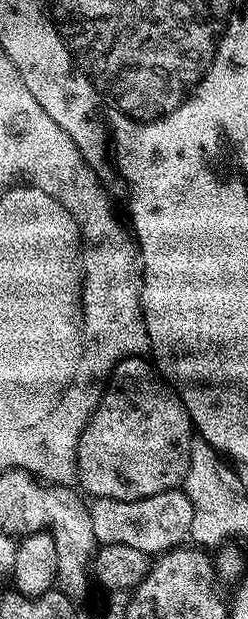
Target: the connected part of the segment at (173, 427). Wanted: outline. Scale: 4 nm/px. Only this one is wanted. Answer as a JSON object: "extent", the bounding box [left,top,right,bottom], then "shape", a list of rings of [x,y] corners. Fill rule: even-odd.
{"extent":[77,356,196,502],"shape":[[[142,356],[121,363],[108,386],[78,441],[77,481],[82,481],[83,488],[94,498],[115,498],[125,502],[179,489],[186,480],[190,446],[196,434],[178,393],[158,373],[153,361]]]}

